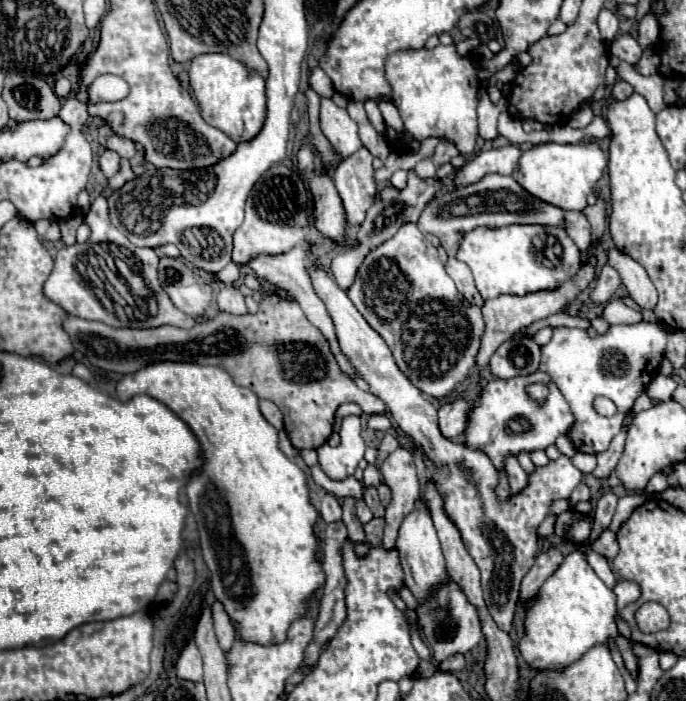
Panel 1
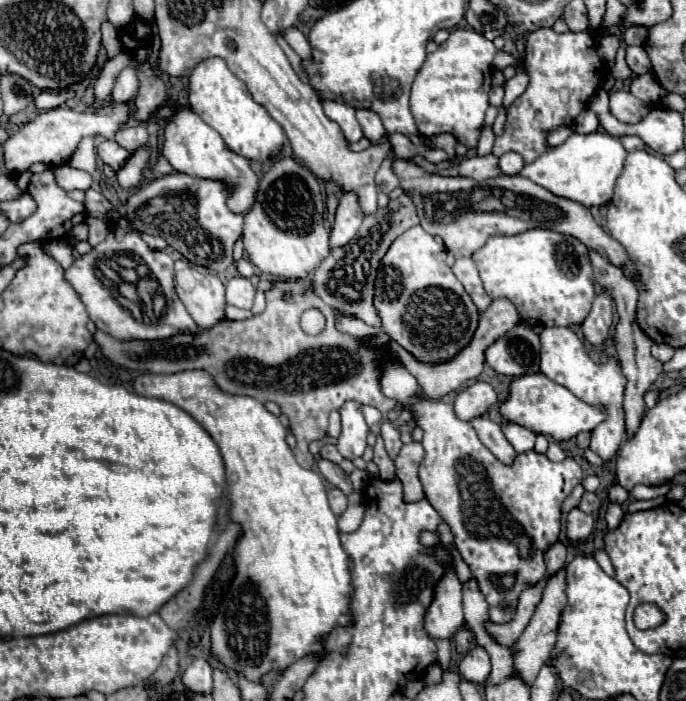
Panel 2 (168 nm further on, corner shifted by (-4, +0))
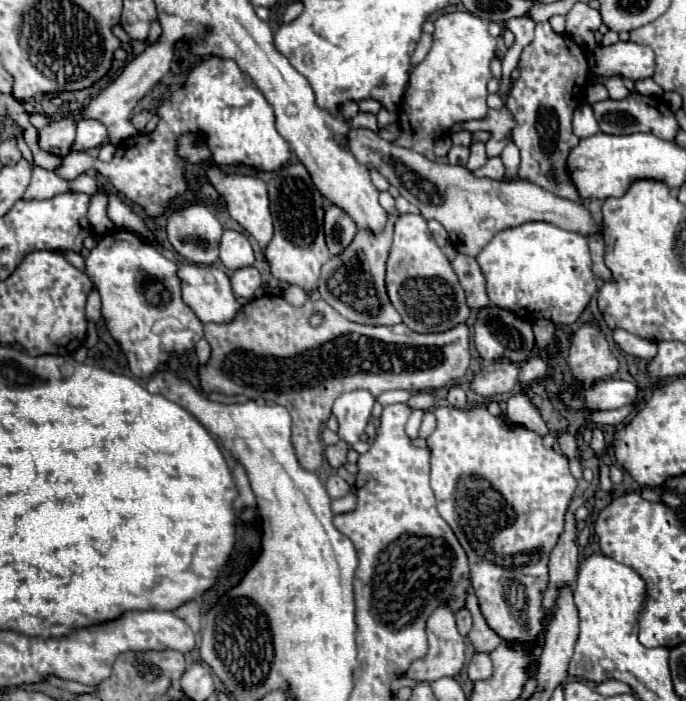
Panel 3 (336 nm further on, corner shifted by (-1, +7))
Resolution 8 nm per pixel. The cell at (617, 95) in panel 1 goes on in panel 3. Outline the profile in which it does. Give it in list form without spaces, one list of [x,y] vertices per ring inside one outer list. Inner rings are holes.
[[[645,78],[645,80],[637,80],[635,82],[635,90],[639,94],[645,94],[645,96],[661,96],[663,90],[651,80],[651,78]]]

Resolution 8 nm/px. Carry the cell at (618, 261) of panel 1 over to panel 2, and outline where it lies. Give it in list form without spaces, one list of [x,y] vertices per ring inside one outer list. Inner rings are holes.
[[[394,159],[392,171],[398,175],[404,193],[412,197],[418,209],[422,229],[430,235],[440,235],[444,239],[446,249],[452,251],[456,257],[470,257],[474,251],[484,247],[484,243],[492,235],[518,235],[528,229],[540,227],[576,237],[588,249],[598,251],[612,265],[620,267],[628,277],[632,277],[630,273],[634,271],[634,267],[624,247],[620,247],[620,243],[616,243],[616,239],[612,239],[594,221],[588,207],[558,197],[530,179],[524,179],[520,175],[500,175],[484,181],[468,177],[442,177],[438,173],[428,173],[426,169],[408,159]]]

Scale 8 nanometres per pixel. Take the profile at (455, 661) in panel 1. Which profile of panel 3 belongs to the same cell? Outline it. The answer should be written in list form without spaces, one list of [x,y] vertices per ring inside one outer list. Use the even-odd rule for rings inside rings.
[[[461,608],[461,610],[455,614],[455,618],[457,618],[457,630],[459,630],[459,634],[461,634],[461,636],[467,636],[469,630],[471,630],[471,614],[469,614],[469,610]]]

